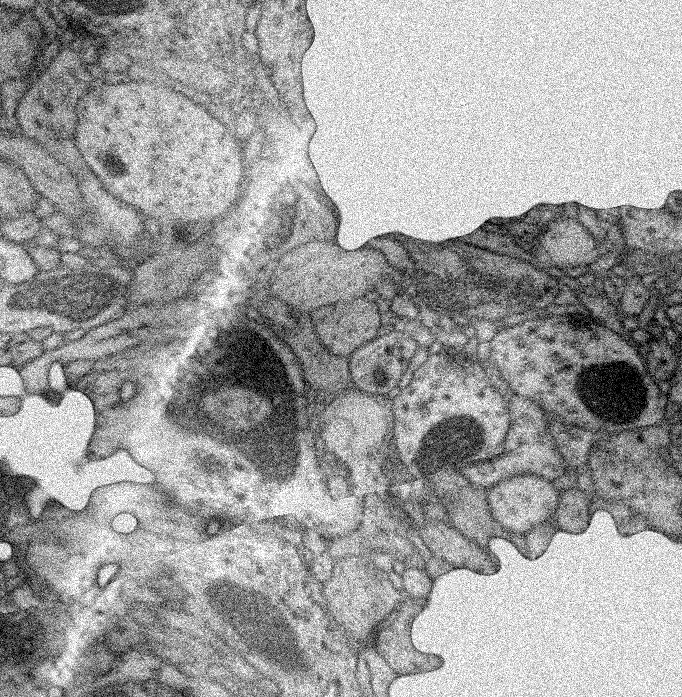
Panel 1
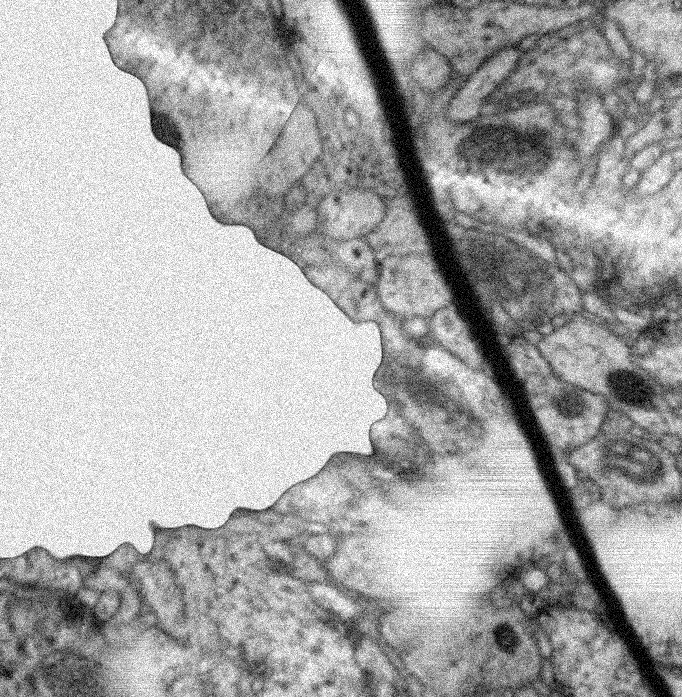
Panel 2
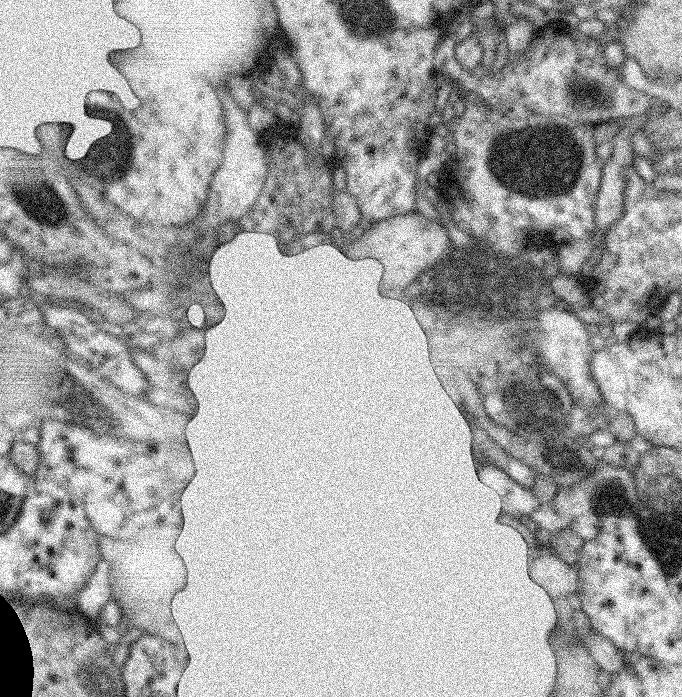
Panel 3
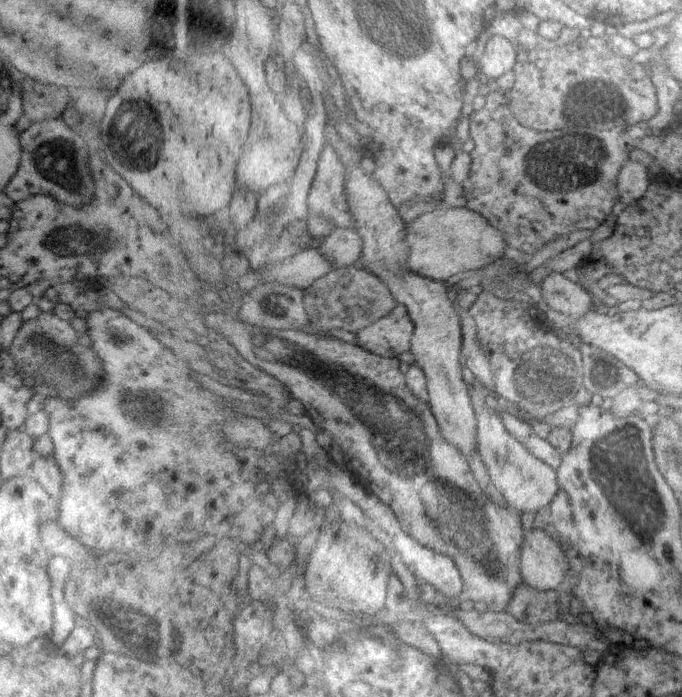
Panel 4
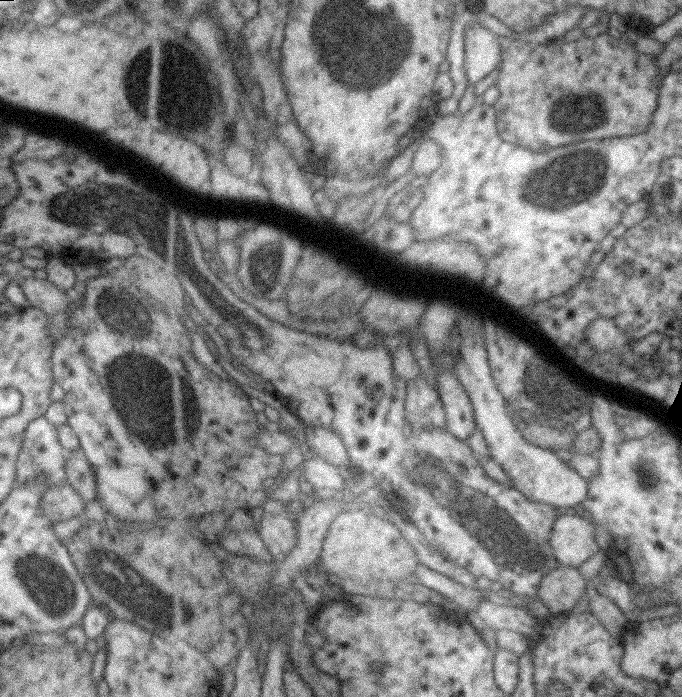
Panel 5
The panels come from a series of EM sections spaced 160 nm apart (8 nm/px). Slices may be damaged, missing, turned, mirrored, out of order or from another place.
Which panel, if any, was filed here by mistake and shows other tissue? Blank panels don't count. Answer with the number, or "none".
none

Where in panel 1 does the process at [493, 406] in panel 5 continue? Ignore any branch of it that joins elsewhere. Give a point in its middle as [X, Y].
[524, 502]

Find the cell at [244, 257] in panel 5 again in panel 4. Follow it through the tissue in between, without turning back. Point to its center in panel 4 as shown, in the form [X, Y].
[275, 306]

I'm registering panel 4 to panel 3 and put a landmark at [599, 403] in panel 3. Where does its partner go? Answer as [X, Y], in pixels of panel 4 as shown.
[610, 363]

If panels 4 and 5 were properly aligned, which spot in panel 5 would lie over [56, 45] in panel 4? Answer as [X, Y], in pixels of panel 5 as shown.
[31, 87]

